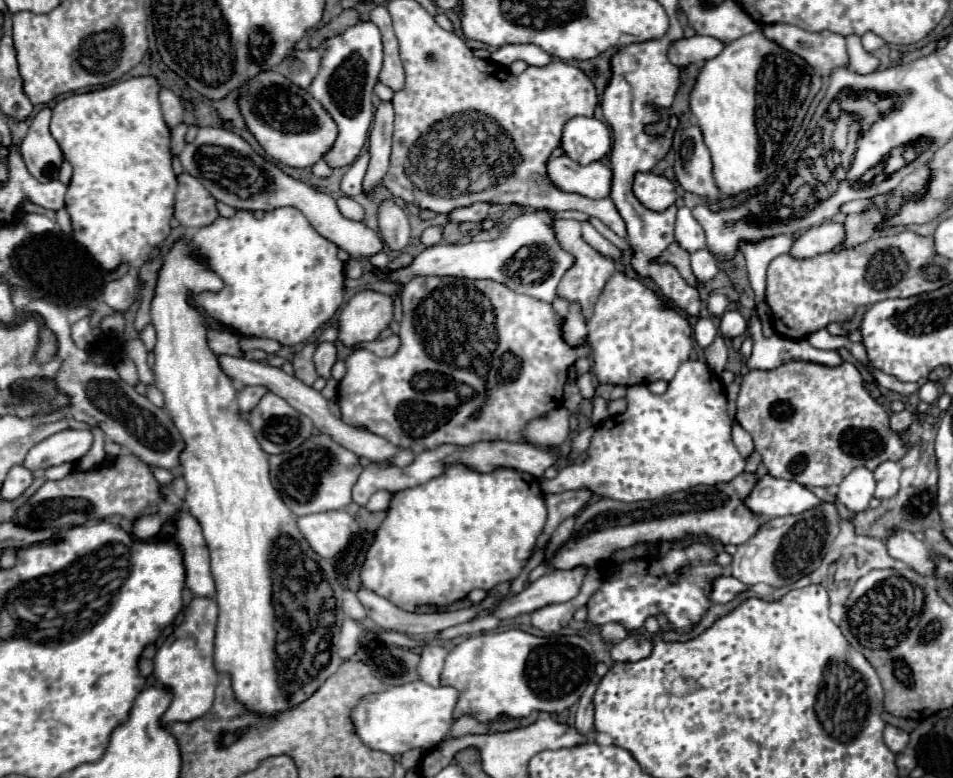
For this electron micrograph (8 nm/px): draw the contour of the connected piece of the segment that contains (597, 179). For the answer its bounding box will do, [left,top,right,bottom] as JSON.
[547,155,611,199]

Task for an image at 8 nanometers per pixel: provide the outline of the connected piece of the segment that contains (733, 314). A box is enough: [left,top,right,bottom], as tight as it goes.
[719,311,747,337]

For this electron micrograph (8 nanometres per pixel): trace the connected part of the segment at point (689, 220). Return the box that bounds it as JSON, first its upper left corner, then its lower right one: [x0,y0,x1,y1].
[675,207,707,253]

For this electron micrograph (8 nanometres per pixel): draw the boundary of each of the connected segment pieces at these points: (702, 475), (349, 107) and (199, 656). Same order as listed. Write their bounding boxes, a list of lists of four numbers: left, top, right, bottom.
[[541,359,745,501],[307,21,383,167],[153,597,219,727]]

